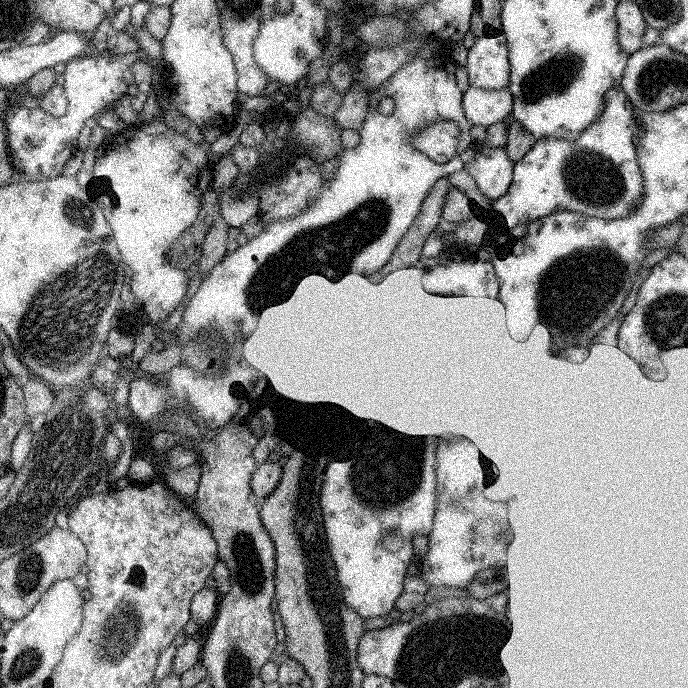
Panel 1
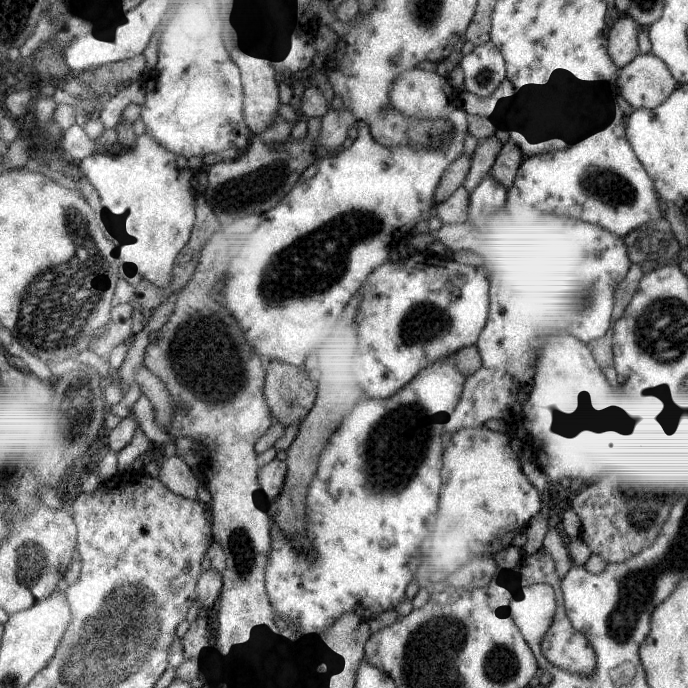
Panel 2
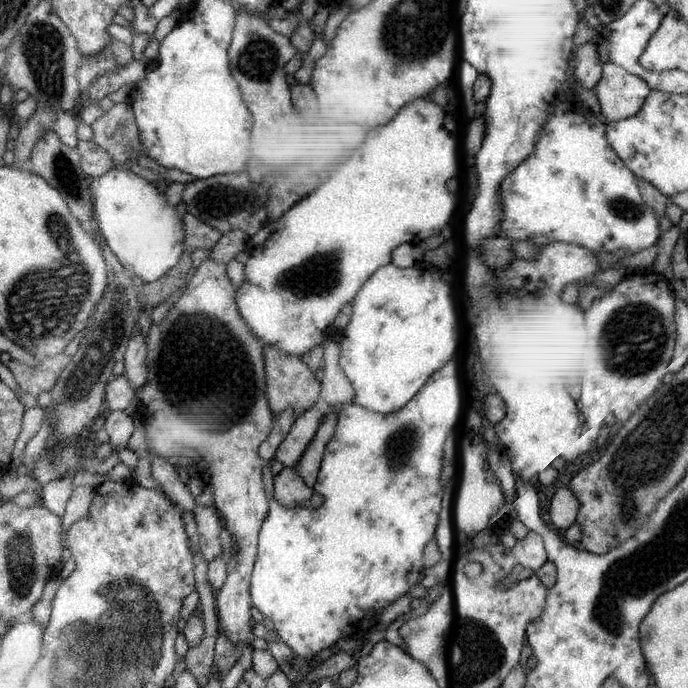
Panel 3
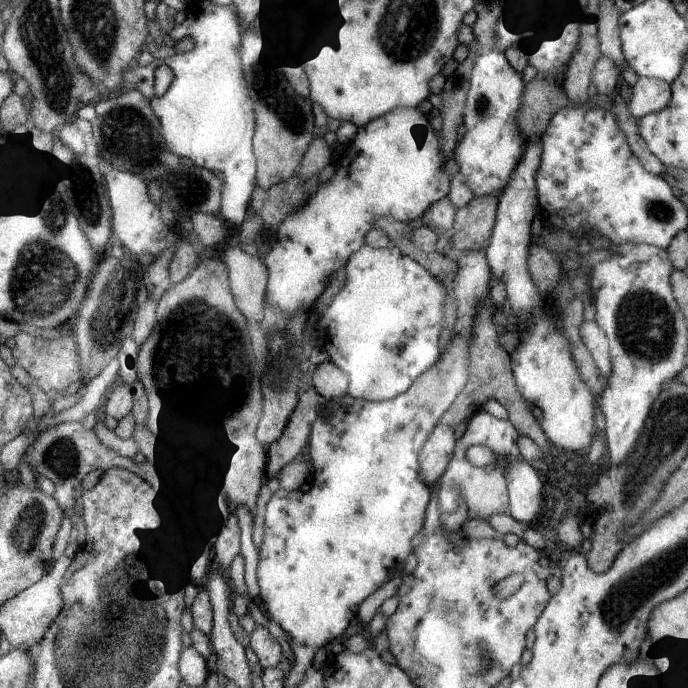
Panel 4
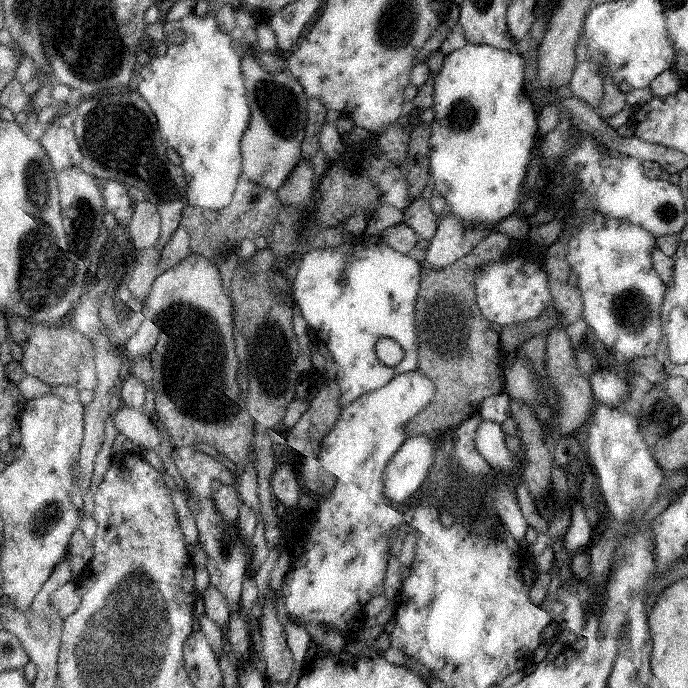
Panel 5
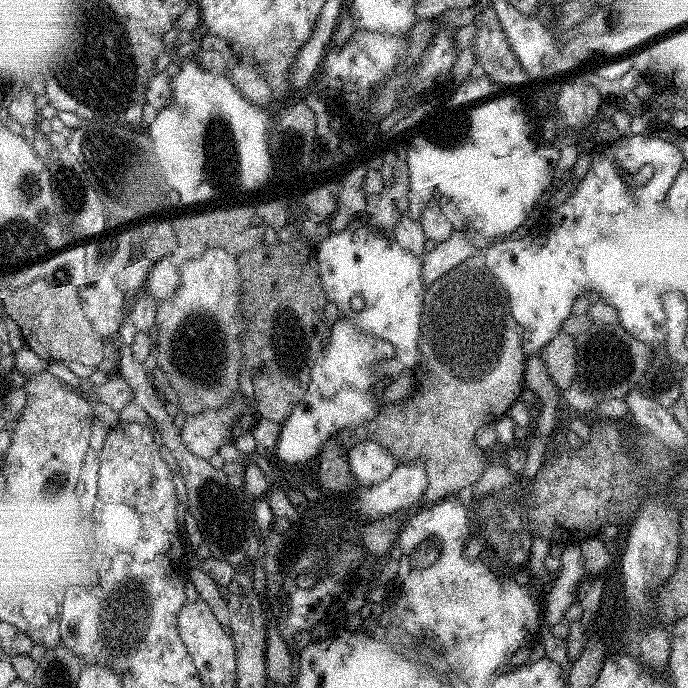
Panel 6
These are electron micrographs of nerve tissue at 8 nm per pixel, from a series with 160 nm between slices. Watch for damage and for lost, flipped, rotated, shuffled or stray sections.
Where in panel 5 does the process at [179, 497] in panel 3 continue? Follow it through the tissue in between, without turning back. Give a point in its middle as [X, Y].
[139, 430]

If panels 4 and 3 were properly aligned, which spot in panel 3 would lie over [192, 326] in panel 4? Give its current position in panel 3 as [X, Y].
[190, 335]

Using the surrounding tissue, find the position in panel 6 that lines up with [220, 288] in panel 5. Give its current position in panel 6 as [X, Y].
[237, 277]

